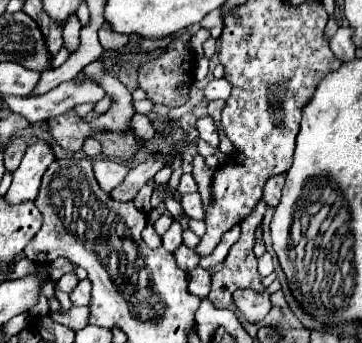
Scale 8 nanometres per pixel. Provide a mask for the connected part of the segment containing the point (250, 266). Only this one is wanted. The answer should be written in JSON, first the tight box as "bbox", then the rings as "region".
{"bbox":[209,200,265,308],"region":[[[261,200],[253,212],[241,222],[241,238],[231,246],[229,256],[211,276],[211,292],[209,300],[215,308],[227,308],[227,300],[235,292],[235,284],[261,284],[257,274],[257,258],[253,254],[255,244],[255,228],[263,220],[265,202]]]}

